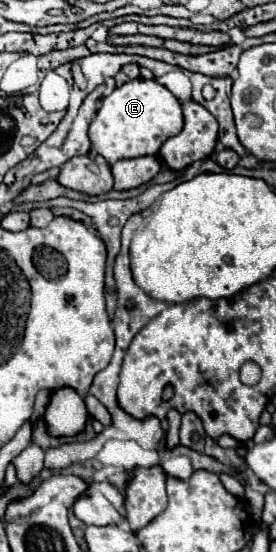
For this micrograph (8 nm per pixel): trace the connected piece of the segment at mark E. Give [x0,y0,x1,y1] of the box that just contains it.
[89,79,183,165]

